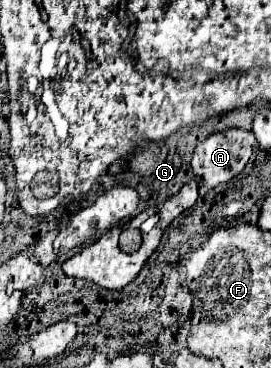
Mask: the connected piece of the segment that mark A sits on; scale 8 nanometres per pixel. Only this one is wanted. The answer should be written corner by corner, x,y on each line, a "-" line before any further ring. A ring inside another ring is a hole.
237,128
219,132
219,134
211,134
207,140
203,140
195,148
193,158
191,158
191,168
193,168
195,176
199,178
199,194
205,196
209,190
233,180
245,168
253,146
255,146
253,134
247,130
237,130

